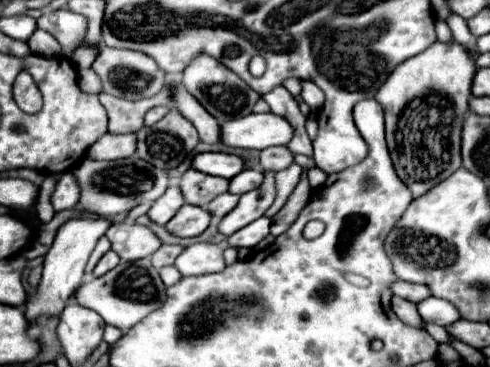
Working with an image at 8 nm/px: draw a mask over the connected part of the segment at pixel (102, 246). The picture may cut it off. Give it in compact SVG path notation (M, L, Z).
M102 236L100 240L98 240L98 244L96 244L96 248L94 248L94 252L92 252L92 256L90 256L90 260L88 260L88 266L86 266L86 274L90 276L94 270L94 266L96 266L96 262L106 254L110 250L110 241L106 236Z

